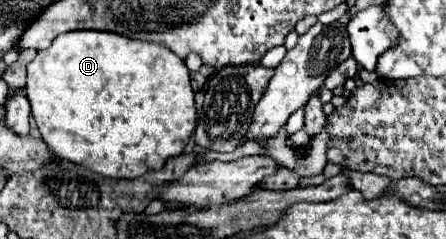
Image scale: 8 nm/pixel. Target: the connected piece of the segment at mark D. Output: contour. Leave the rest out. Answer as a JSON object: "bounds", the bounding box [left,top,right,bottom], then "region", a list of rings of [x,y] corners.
{"bounds":[25,31,197,179],"region":[[[71,31],[71,33],[61,33],[49,49],[37,51],[35,59],[27,65],[27,87],[25,87],[27,99],[31,103],[31,111],[37,123],[37,129],[43,137],[43,141],[49,145],[51,151],[55,151],[59,157],[69,159],[71,163],[79,163],[99,175],[113,177],[113,179],[137,179],[145,175],[149,169],[161,169],[167,159],[181,155],[185,151],[185,145],[189,143],[195,125],[197,125],[197,109],[195,109],[195,93],[191,89],[191,79],[189,79],[189,69],[185,63],[173,53],[167,51],[163,45],[147,43],[141,39],[127,39],[123,35],[111,35],[109,31]]]}

